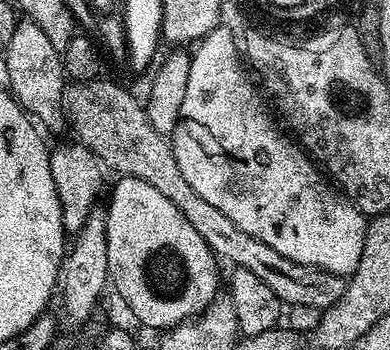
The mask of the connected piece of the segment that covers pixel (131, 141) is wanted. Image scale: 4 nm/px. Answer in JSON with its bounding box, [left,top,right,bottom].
[64,81,347,311]

